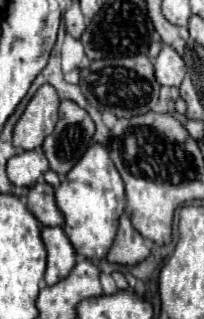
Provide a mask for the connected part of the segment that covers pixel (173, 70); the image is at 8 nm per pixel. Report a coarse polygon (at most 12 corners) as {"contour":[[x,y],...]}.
{"contour":[[164,46],[156,56],[154,74],[162,86],[180,86],[184,60]]}

